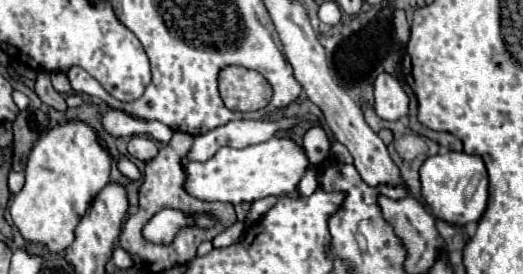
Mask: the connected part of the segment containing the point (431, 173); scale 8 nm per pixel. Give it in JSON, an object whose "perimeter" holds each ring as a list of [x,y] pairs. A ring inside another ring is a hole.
{"perimeter":[[[448,151],[444,155],[428,157],[420,167],[420,181],[422,195],[436,217],[458,225],[466,225],[482,217],[488,201],[488,173],[478,155],[470,155],[466,151]]]}

